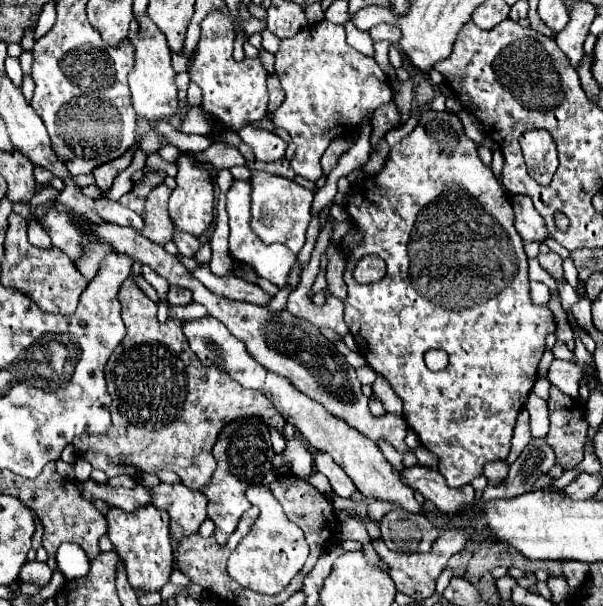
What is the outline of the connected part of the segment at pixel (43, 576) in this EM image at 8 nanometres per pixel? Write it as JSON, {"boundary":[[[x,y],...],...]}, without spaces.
{"boundary":[[[37,559],[33,561],[25,561],[21,573],[19,573],[19,579],[21,581],[35,581],[35,583],[41,583],[41,585],[47,585],[49,579],[51,579],[51,569],[47,563],[41,563]]]}

